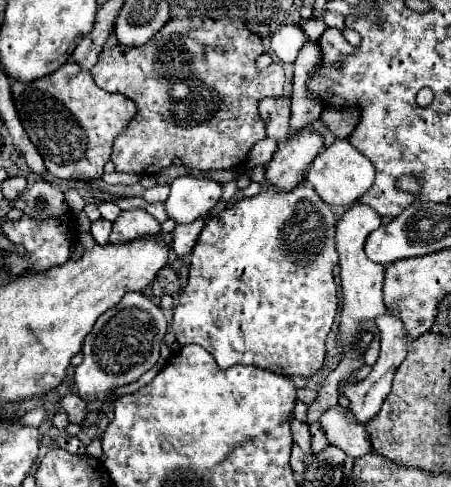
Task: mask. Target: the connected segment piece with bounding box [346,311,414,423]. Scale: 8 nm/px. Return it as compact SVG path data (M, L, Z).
M386 311L384 315L376 317L374 323L376 323L376 327L380 329L380 355L378 355L378 361L376 361L372 373L370 373L364 381L346 387L346 397L350 399L350 411L352 411L352 413L356 415L356 419L362 421L362 423L370 421L370 419L380 411L384 399L388 397L388 393L390 393L390 389L392 389L394 371L398 369L400 361L404 361L404 357L408 355L408 347L414 343L414 339L408 335L406 327L404 327L404 323L402 323L402 319L400 319L398 315Z

